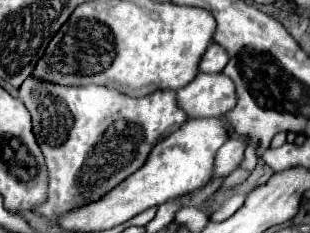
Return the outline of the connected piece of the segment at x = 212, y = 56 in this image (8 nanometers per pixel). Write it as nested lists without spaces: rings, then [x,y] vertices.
[[[213,45],[211,49],[205,51],[203,55],[203,63],[201,63],[201,73],[219,73],[225,69],[225,65],[229,63],[229,55],[221,45]]]

